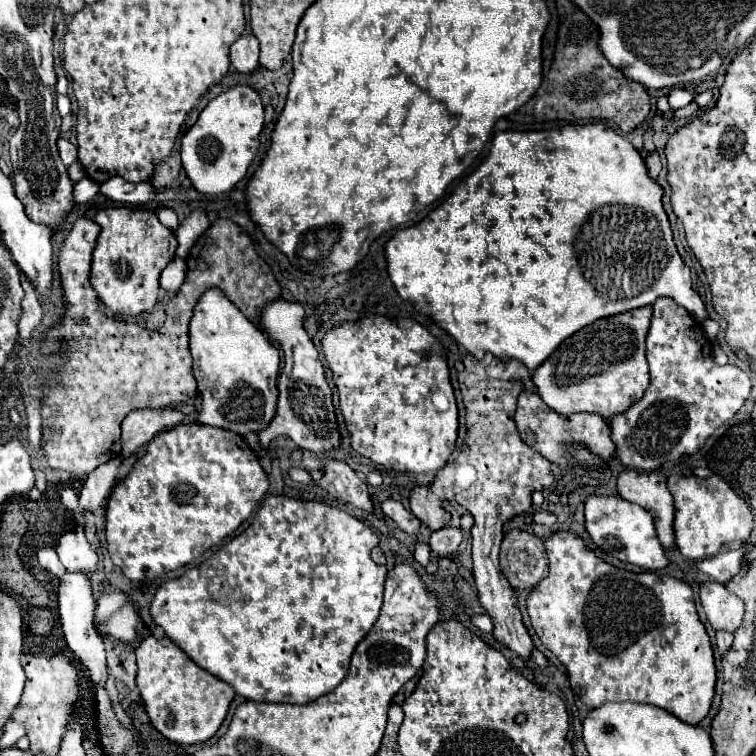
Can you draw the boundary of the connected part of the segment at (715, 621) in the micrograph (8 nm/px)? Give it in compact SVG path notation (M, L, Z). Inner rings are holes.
M707 581L701 585L701 605L715 631L735 633L743 619L743 601L729 593L725 585Z

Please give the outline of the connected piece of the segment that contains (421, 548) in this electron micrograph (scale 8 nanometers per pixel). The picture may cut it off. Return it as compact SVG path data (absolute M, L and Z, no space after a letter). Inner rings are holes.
M417 543L413 553L414 559L422 566L426 566L430 559L430 547L427 543Z

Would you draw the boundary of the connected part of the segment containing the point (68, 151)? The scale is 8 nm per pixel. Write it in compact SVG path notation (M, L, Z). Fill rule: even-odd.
M59 139L57 141L57 145L59 145L59 155L61 155L61 159L63 159L63 163L69 167L73 161L77 161L77 145L73 145L71 141L67 141L67 139Z

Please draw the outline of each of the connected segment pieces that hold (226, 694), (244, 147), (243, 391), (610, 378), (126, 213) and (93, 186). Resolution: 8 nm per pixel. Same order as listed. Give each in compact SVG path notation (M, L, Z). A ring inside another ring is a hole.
M145 637L137 647L137 687L153 727L169 741L181 745L203 743L213 737L223 723L235 689L197 667L175 643Z
M235 85L209 101L197 123L181 139L181 159L187 177L201 193L217 195L235 187L247 173L259 151L259 135L263 129L261 97L249 85Z
M209 289L199 297L195 317L189 325L189 345L199 391L203 393L203 409L197 421L239 435L265 429L277 407L279 351L255 323L245 319L241 309L221 289ZM217 385L225 387L225 397L215 397L213 391Z
M639 307L635 311L599 319L567 337L533 373L533 383L541 399L561 415L595 411L605 421L639 401L649 387L645 337L651 315L651 307Z
M107 207L97 211L95 221L101 225L101 233L93 251L91 285L101 303L121 317L135 317L145 311L151 313L157 303L159 275L175 257L175 233L165 229L157 215L145 209Z
M85 176L74 187L74 199L77 206L90 203L99 192L100 183L93 181L89 176Z

